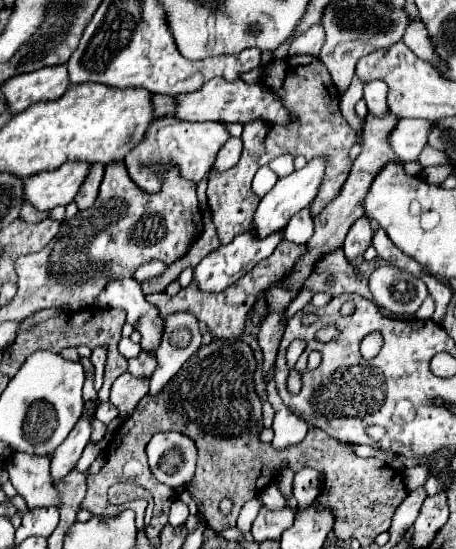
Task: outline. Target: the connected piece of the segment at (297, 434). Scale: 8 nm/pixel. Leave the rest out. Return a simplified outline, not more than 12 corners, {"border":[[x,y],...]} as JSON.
{"border":[[274,372],[266,376],[266,394],[272,402],[274,448],[294,446],[308,434],[308,424],[290,416],[284,420]]}

